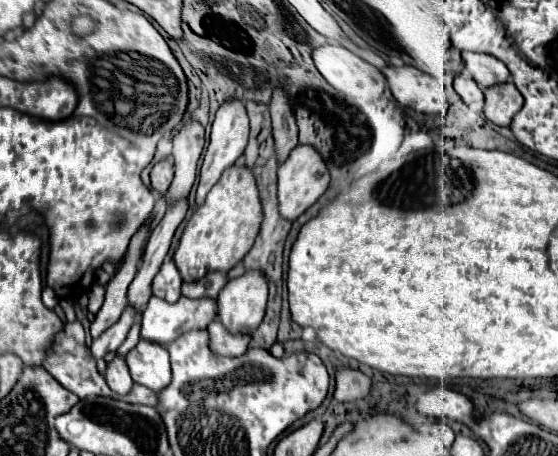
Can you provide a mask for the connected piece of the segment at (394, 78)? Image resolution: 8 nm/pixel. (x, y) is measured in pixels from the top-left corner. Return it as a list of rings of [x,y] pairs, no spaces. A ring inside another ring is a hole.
[[[385,66],[381,70],[399,104],[423,114],[447,112],[447,96],[441,80],[415,66]]]

